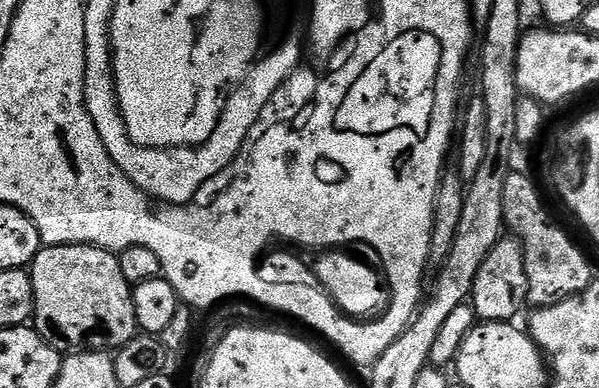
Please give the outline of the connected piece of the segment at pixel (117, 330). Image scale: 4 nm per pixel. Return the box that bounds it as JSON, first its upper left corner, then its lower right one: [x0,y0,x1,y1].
[30,245,137,351]

